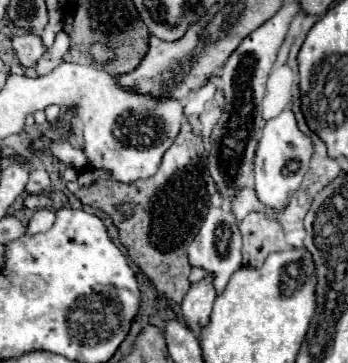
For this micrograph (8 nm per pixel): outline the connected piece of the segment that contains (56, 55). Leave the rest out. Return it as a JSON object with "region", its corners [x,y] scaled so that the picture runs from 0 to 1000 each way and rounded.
{"region":[[[167,88],[155,121],[126,143],[126,154],[103,171],[103,204],[109,209],[126,209],[138,198],[149,198],[167,176],[184,171],[184,149],[195,143],[201,132],[201,105],[190,88]]]}

